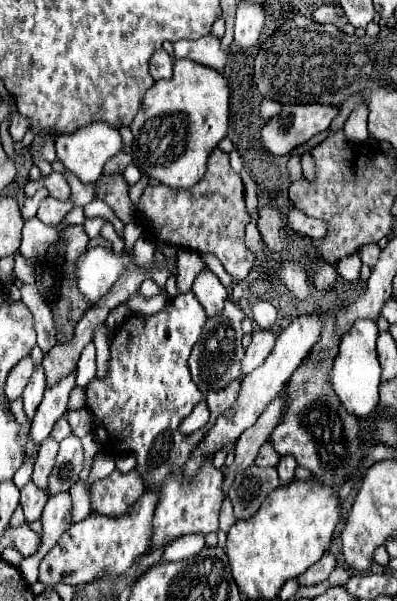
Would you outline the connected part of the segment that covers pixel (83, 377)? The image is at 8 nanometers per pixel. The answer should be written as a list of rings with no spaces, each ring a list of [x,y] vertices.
[[[89,342],[79,358],[79,370],[77,370],[77,386],[87,386],[95,378],[95,346]]]

